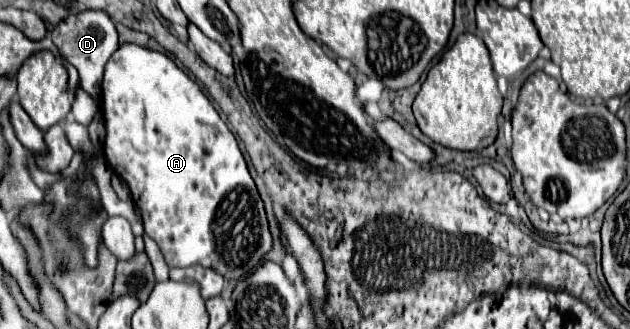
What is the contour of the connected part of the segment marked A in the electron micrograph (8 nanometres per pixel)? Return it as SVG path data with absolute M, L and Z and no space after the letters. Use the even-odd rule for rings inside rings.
M127 43L121 45L109 59L109 63L105 65L105 75L103 75L103 83L101 83L101 111L103 111L103 119L105 119L105 129L107 129L107 137L103 141L103 153L111 165L111 169L125 179L131 197L135 201L135 205L141 211L143 217L143 227L145 233L159 245L165 261L169 267L191 267L191 265L201 265L207 269L217 271L223 279L227 281L241 281L245 277L249 277L267 257L267 253L273 249L273 237L269 231L269 223L267 223L267 215L265 215L265 207L263 201L259 197L259 191L255 187L253 177L249 175L247 163L239 151L237 139L235 135L229 131L229 127L223 123L223 119L219 117L219 113L213 109L213 105L209 103L209 99L201 93L199 85L189 79L169 57L165 57L163 53L155 53L151 49L143 49L139 45Z

